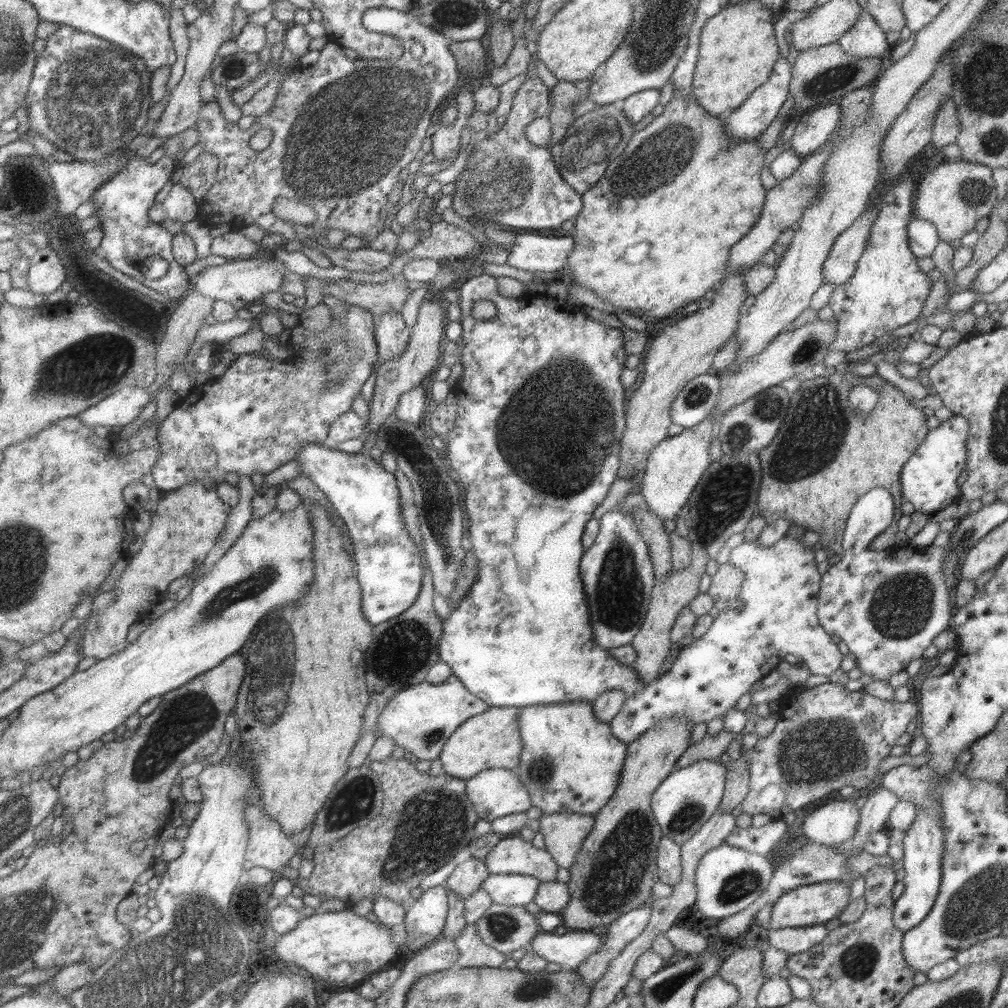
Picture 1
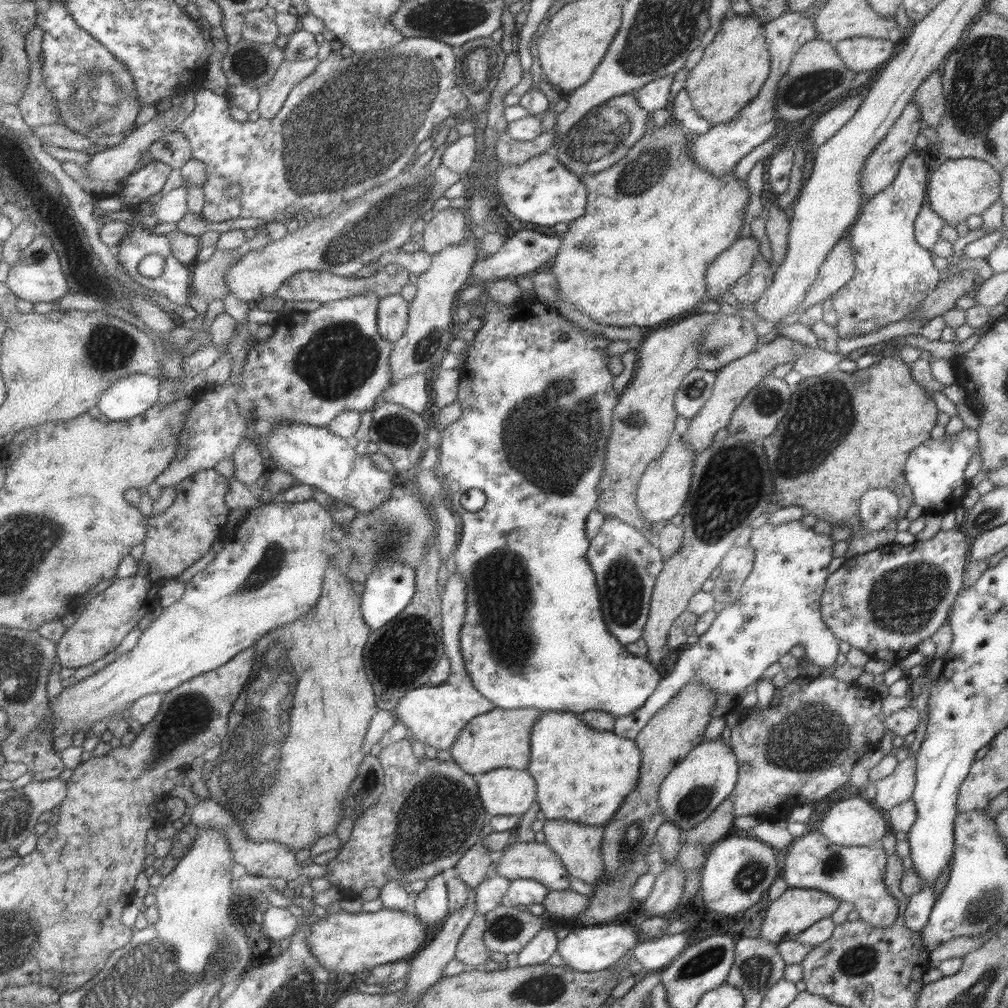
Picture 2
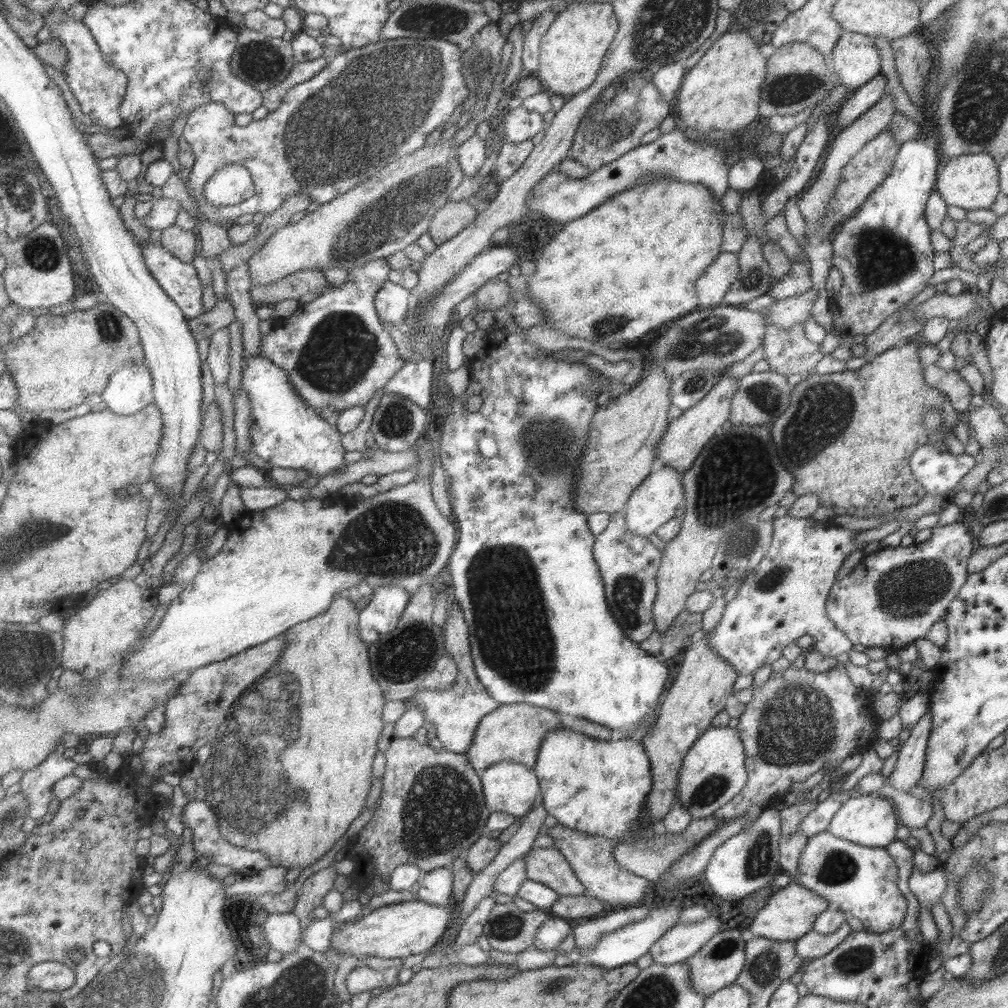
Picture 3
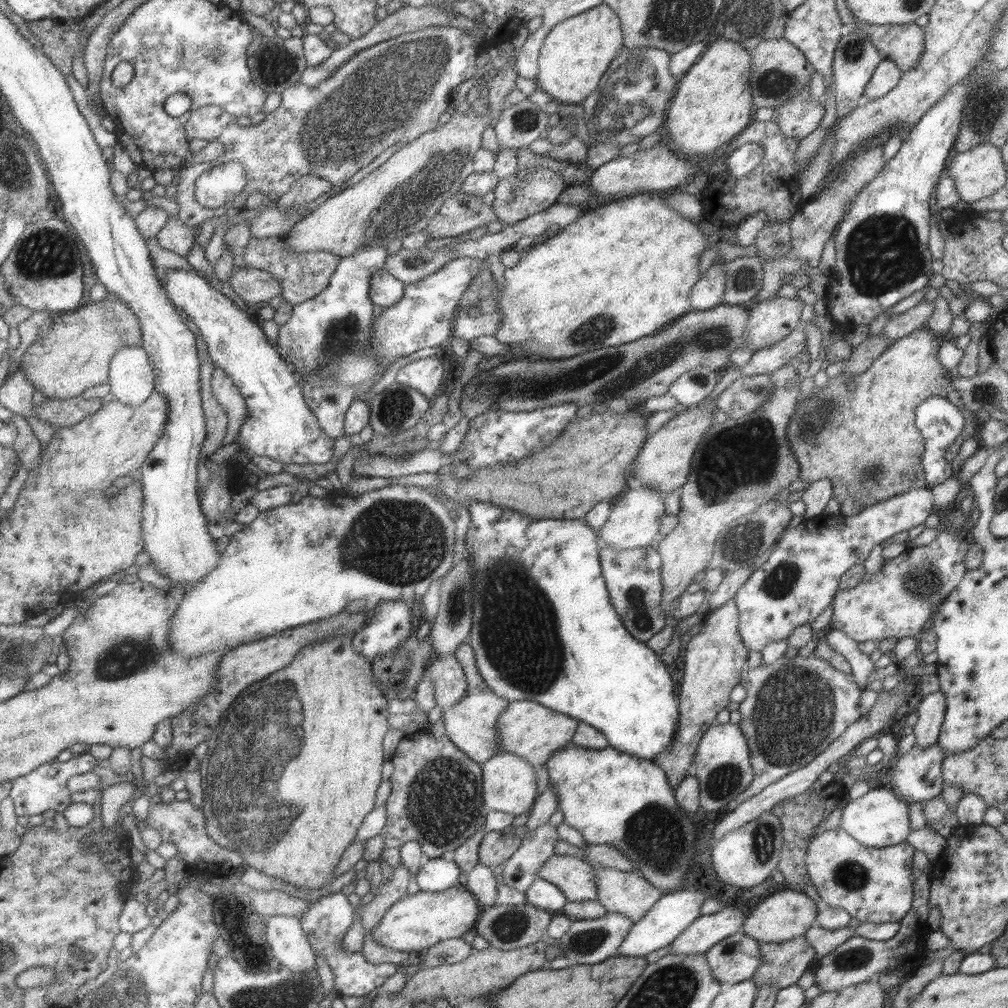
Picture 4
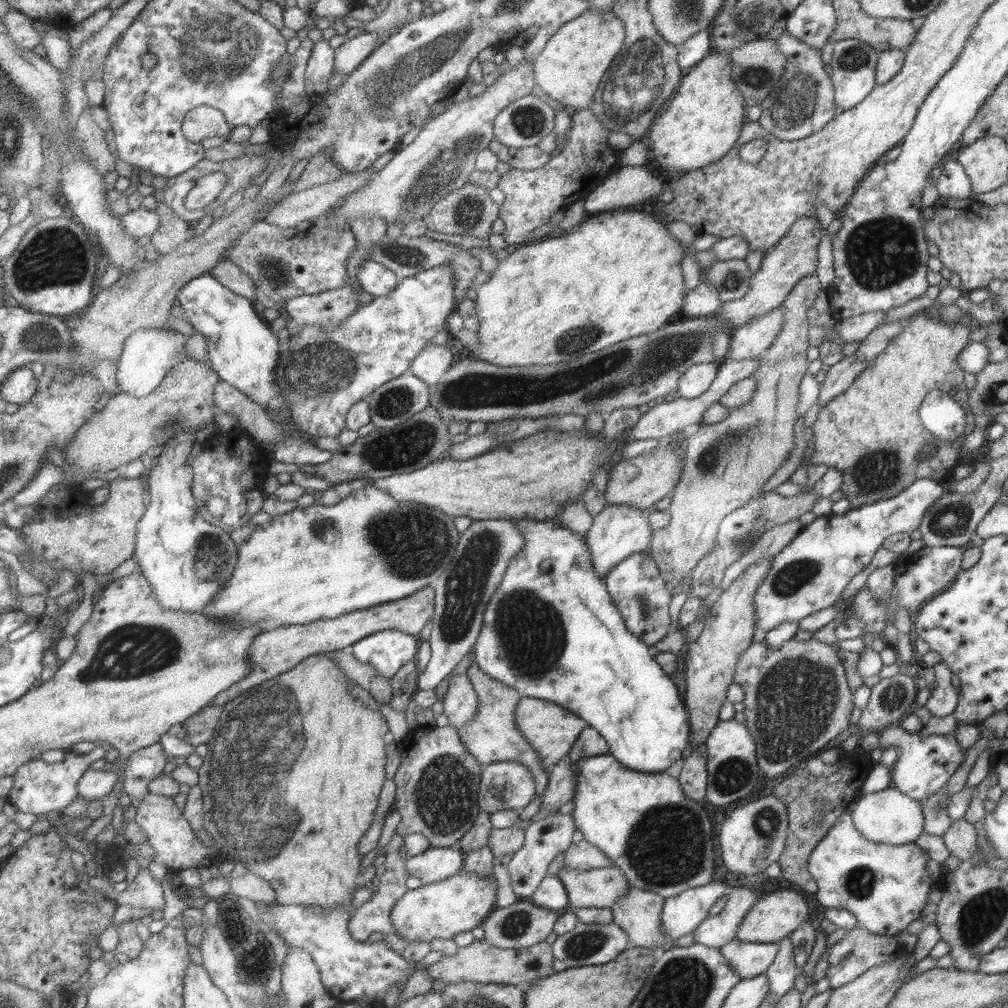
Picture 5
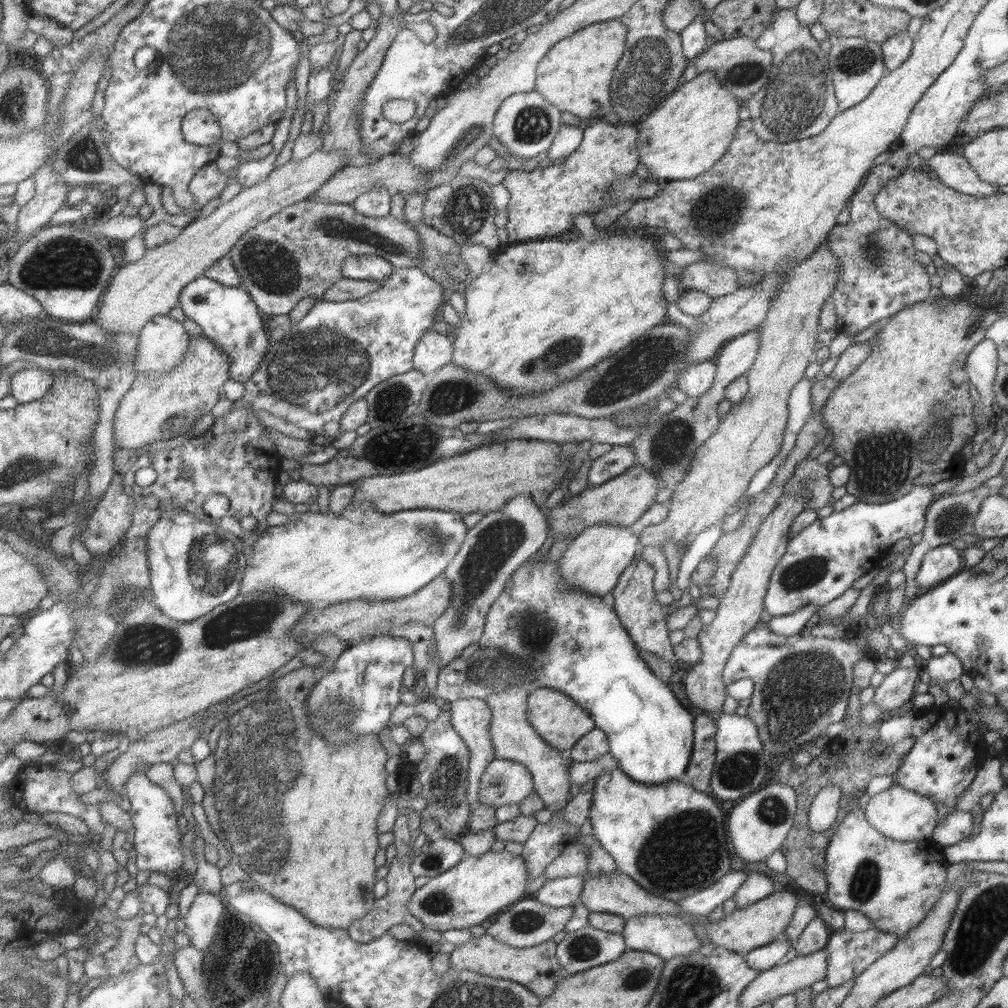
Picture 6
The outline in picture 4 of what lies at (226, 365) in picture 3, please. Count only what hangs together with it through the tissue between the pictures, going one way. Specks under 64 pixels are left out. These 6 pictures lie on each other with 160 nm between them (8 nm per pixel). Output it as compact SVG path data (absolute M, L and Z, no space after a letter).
M217 367L213 375L213 390L221 406L227 410L230 419L228 434L224 438L224 444L235 442L240 436L243 424L247 422L247 400L241 395L241 390L223 367Z

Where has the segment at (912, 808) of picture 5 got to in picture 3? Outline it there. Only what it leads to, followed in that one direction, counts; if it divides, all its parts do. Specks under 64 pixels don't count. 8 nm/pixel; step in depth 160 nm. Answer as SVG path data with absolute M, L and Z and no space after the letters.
M852 794L832 816L826 831L859 846L885 848L894 841L898 820L892 801L885 796Z

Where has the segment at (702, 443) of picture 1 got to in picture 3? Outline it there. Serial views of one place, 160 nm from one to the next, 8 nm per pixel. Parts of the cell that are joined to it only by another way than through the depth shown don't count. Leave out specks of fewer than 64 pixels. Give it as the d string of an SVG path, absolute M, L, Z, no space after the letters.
M655 465L654 468L641 481L641 484L629 495L623 510L625 526L635 536L648 537L655 530L673 517L677 506L684 502L682 487L682 474L667 466Z

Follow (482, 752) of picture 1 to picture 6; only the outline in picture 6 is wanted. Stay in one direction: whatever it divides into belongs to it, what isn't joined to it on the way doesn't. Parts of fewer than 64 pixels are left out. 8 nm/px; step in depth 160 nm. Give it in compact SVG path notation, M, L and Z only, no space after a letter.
M536 687L526 696L526 719L534 730L551 748L567 752L581 736L595 728L588 712L579 708L566 694L554 688Z

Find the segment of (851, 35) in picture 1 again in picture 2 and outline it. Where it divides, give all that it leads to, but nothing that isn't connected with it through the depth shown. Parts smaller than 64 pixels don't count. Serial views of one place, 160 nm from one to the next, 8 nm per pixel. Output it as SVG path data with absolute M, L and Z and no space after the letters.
M853 36L852 38L838 41L834 47L844 65L855 74L873 70L881 62L893 57L892 49L896 44L881 38L869 36Z

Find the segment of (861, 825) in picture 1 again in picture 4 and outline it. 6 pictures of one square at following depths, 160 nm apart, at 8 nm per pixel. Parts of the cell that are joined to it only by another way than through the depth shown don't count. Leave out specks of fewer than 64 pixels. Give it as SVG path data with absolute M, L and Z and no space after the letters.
M938 690L923 695L917 708L917 720L912 726L914 744L919 748L925 748L930 744L936 744L943 717L943 693Z

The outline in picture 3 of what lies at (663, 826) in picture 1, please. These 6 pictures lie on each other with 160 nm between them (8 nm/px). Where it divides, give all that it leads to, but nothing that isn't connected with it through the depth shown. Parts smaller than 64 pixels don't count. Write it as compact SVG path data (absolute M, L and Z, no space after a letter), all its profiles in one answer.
M710 726L684 754L678 770L675 799L682 804L690 817L702 819L713 814L731 800L746 783L745 755L735 728Z

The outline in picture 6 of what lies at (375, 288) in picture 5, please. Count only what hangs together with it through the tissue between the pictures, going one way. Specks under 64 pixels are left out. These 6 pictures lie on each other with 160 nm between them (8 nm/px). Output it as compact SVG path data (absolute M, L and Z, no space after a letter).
M354 254L343 265L347 278L353 280L384 280L393 272L391 263L383 260L382 256L373 254Z

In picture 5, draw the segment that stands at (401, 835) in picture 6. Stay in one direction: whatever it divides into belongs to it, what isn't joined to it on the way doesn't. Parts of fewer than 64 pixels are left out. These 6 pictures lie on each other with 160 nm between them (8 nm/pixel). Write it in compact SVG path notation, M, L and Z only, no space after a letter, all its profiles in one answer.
M393 834L392 839L385 846L385 872L380 877L380 881L376 886L376 893L374 897L369 901L363 903L351 917L349 928L351 934L355 940L360 942L373 942L375 939L382 941L393 952L397 952L399 956L402 956L405 960L411 962L418 962L430 951L430 944L427 942L409 942L401 939L395 931L393 931L393 925L391 925L390 917L391 910L395 905L395 902L405 894L408 890L405 885L405 881L408 878L407 872L405 872L405 860L407 856L404 849L404 839L400 837L400 834Z

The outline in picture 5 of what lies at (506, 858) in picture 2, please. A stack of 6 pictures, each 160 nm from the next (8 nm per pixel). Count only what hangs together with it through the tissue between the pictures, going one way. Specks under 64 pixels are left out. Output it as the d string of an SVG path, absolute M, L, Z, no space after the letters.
M614 865L611 868L571 870L563 866L556 874L563 883L568 897L568 909L607 908L621 900L631 886L623 872Z

